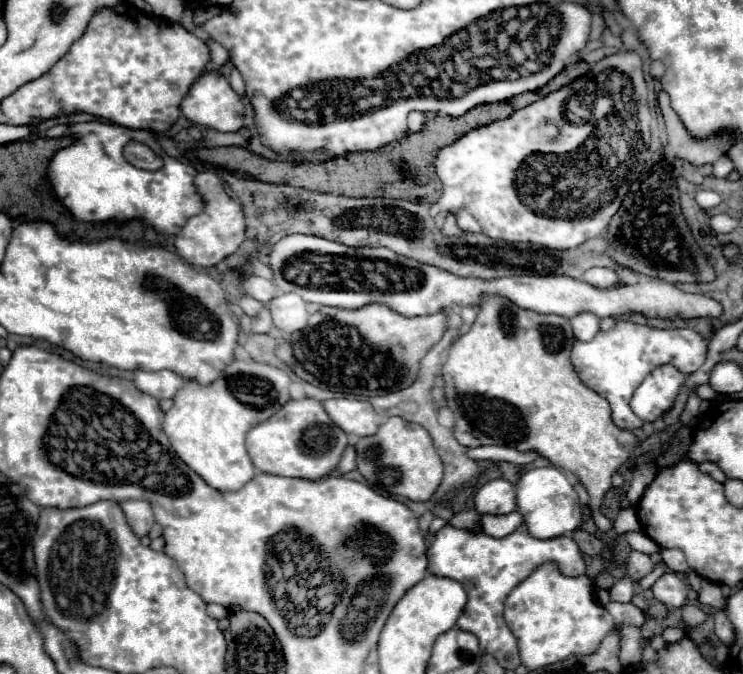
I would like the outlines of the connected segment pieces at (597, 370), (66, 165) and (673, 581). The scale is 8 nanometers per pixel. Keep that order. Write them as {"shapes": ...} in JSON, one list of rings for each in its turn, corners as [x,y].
{"shapes":[[[[617,321],[611,331],[601,331],[587,343],[575,341],[571,361],[581,383],[609,401],[615,425],[621,429],[639,429],[643,421],[631,411],[629,401],[643,379],[663,363],[671,363],[689,375],[703,365],[705,355],[707,341],[693,329],[653,329],[631,321]]],[[[75,123],[73,127],[75,143],[55,153],[49,165],[49,179],[59,201],[81,221],[129,221],[143,219],[151,223],[157,231],[177,235],[191,215],[197,215],[203,209],[203,199],[195,191],[193,177],[197,171],[169,157],[149,131],[133,131],[131,141],[145,143],[153,147],[153,153],[163,159],[163,167],[157,171],[143,171],[129,165],[123,155],[121,161],[111,159],[101,141],[95,135],[95,123]]],[[[669,571],[657,579],[657,583],[653,585],[653,595],[667,607],[683,607],[687,599],[687,585],[677,573]]]]}

